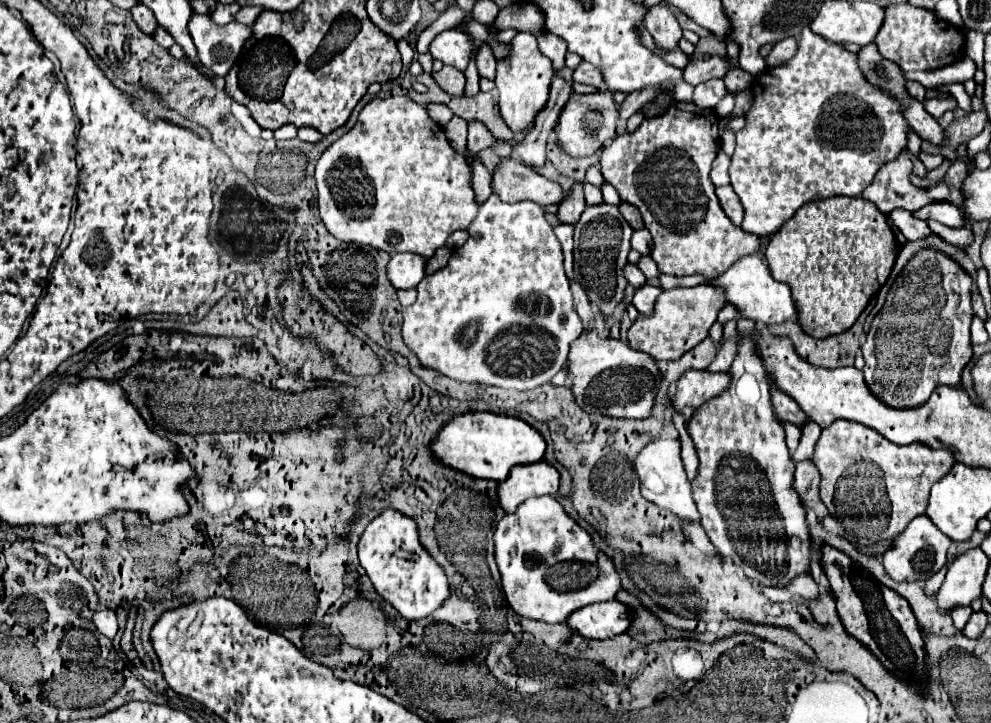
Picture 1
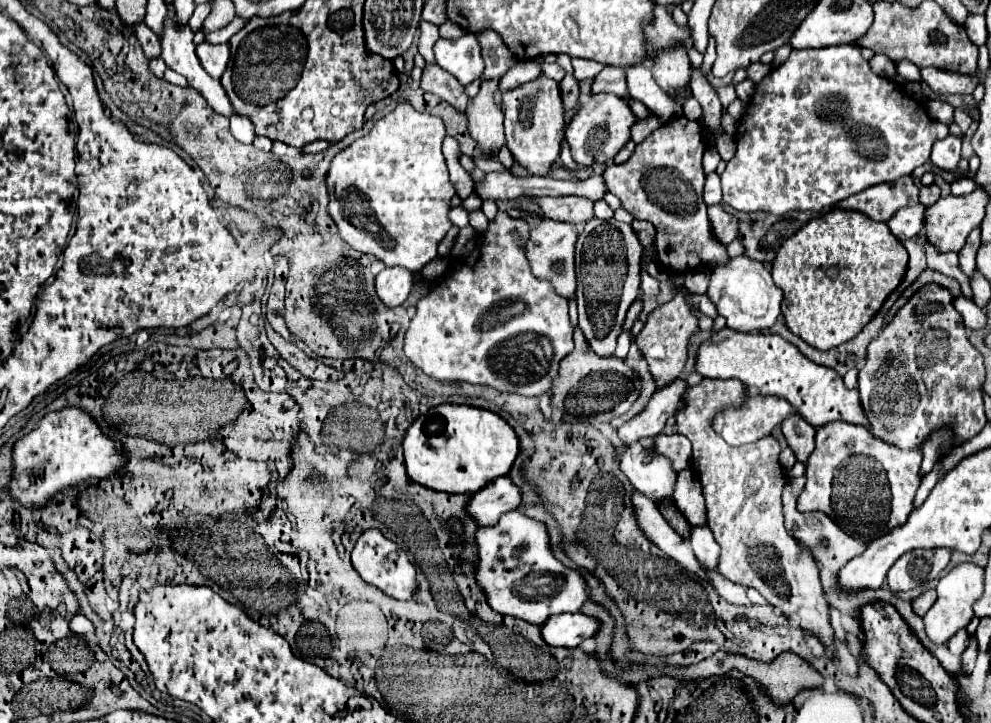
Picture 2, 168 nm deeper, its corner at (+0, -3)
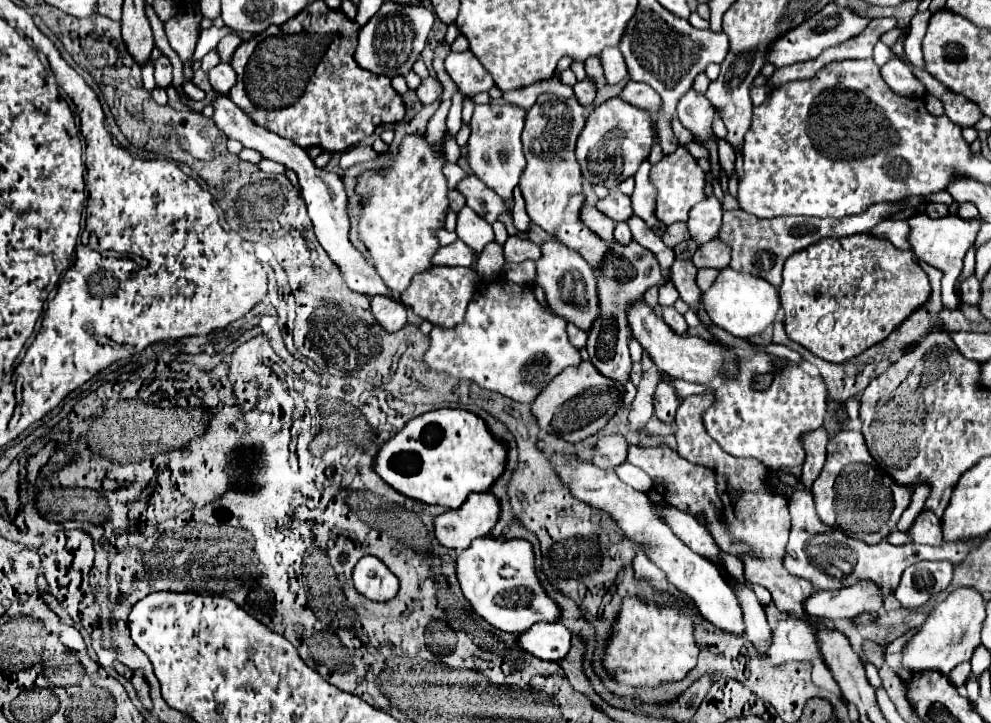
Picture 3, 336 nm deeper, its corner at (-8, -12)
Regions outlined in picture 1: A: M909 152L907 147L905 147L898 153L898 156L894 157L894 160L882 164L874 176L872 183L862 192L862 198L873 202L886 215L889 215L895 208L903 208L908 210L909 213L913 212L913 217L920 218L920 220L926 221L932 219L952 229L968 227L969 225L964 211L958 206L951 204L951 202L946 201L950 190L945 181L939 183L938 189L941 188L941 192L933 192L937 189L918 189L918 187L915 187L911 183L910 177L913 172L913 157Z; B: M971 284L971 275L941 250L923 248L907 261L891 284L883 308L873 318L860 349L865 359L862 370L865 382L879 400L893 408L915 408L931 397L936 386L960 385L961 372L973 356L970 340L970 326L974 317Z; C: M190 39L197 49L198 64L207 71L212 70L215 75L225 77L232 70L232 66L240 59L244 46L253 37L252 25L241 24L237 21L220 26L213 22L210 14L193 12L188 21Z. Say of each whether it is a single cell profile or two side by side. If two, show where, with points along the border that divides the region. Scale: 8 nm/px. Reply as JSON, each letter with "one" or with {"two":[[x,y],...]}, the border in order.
{"A":{"two":[[945,201],[934,200],[913,212]]},"B":"one","C":"one"}

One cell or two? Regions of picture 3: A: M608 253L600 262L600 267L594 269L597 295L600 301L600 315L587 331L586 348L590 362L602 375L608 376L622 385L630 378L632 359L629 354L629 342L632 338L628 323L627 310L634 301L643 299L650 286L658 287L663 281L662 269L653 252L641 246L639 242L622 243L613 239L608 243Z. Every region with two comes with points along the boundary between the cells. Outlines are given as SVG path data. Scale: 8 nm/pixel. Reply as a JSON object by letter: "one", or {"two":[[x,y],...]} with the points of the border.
{"A":"one"}

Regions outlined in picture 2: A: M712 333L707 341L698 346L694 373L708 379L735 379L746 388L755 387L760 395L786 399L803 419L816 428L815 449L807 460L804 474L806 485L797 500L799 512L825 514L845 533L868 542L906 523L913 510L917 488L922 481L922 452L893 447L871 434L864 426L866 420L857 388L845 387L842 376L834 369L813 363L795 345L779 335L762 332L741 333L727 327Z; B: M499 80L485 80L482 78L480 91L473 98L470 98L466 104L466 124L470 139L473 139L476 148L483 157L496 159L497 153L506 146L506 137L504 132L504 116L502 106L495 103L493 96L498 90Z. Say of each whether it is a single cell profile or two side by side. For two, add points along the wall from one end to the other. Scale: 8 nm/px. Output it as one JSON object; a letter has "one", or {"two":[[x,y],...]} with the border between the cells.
{"A":{"two":[[863,426],[836,419],[816,428]]},"B":"one"}

